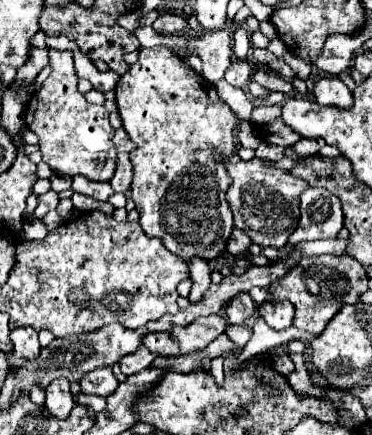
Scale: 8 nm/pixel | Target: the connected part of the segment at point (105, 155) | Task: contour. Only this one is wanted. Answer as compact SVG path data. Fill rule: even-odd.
M50 49L50 67L50 77L34 91L26 109L28 129L40 137L42 161L52 171L68 177L84 175L94 181L110 181L116 169L116 147L112 143L114 129L108 121L108 111L88 103L78 91L72 51Z

